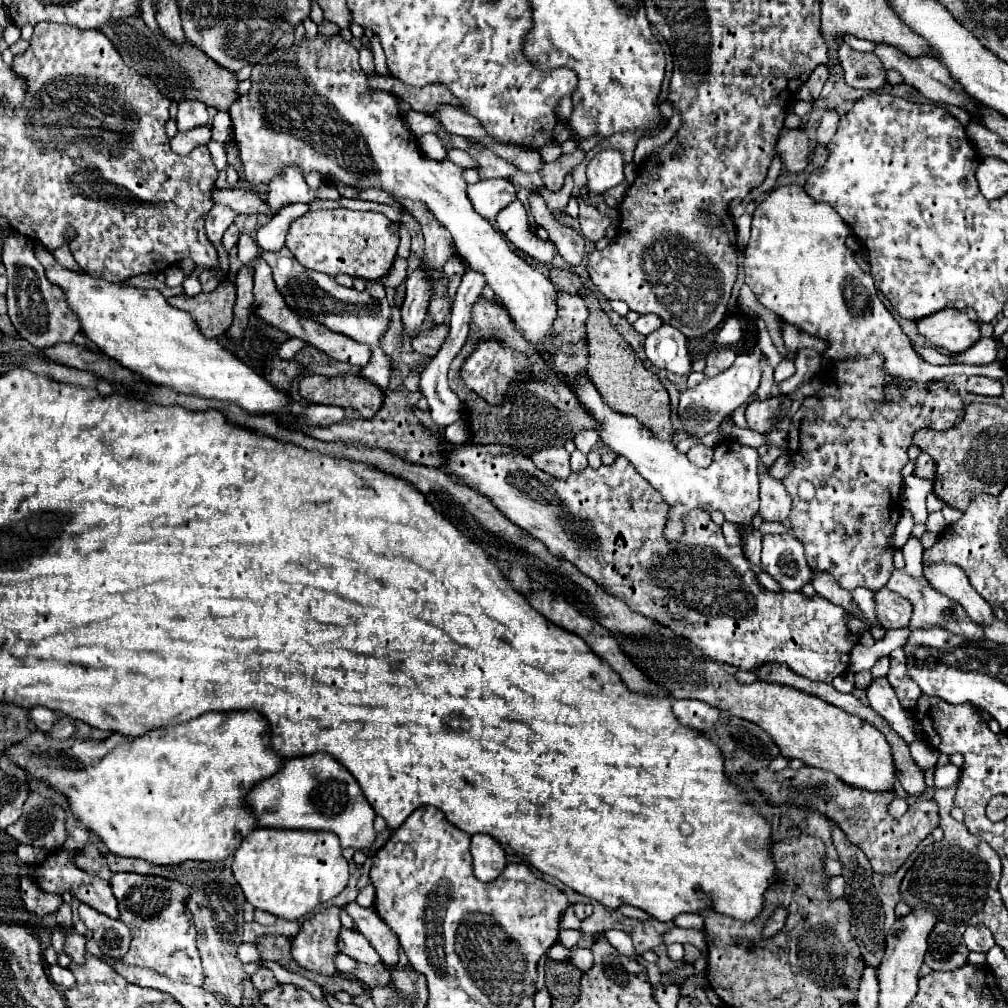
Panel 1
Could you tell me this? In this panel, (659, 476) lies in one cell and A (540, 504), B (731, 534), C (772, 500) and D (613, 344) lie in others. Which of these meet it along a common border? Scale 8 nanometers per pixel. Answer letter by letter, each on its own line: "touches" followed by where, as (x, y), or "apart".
A: touches (664, 500)
B: touches (734, 523)
C: touches (758, 491)
D: touches (622, 411)

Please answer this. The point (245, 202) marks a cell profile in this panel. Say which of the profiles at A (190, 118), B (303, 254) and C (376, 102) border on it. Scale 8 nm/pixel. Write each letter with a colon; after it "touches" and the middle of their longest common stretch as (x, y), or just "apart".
A: apart
B: apart
C: touches (251, 186)

